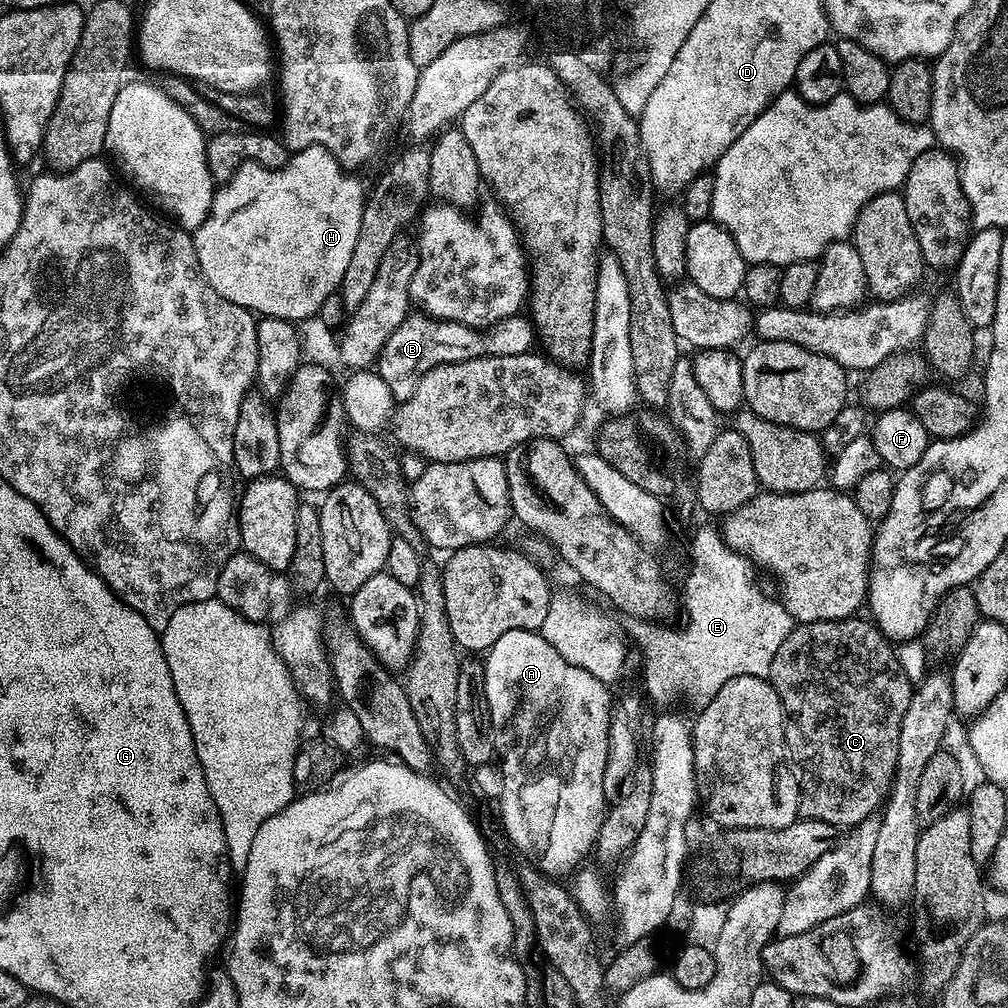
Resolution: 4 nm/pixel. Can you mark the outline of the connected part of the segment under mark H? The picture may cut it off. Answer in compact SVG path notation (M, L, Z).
M317 144L292 152L281 168L244 164L211 193L208 217L192 236L206 282L226 302L234 302L234 306L242 306L260 318L273 316L301 322L307 316L315 317L339 289L362 226L366 188L350 176L353 175L346 174L335 158Z

